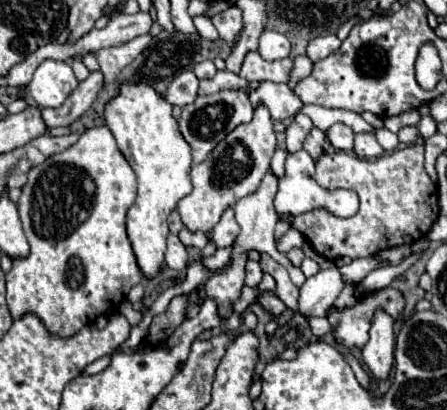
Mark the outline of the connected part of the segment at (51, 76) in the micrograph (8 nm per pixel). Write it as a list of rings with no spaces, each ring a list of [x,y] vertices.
[[[44,61],[34,73],[28,93],[40,107],[60,107],[76,87],[78,79],[66,61]]]

